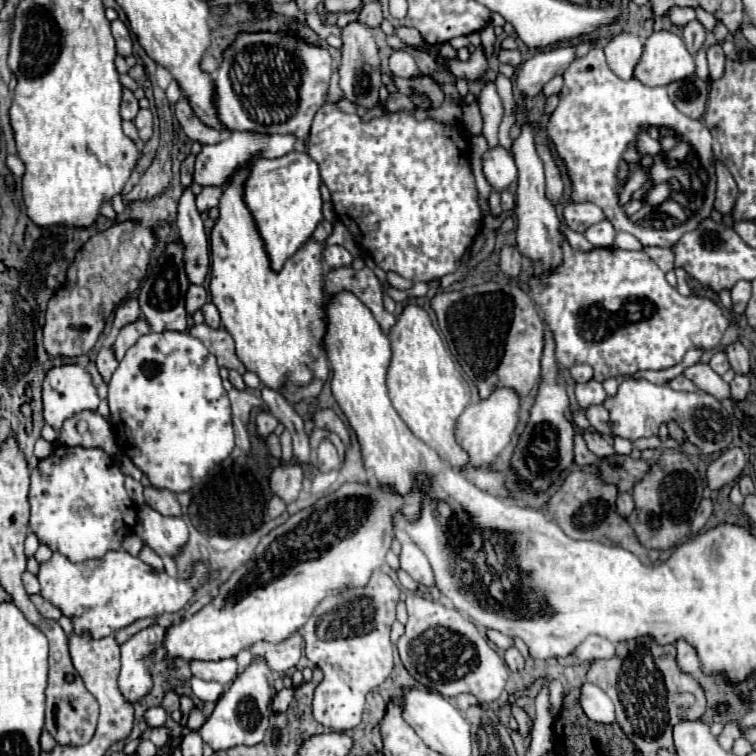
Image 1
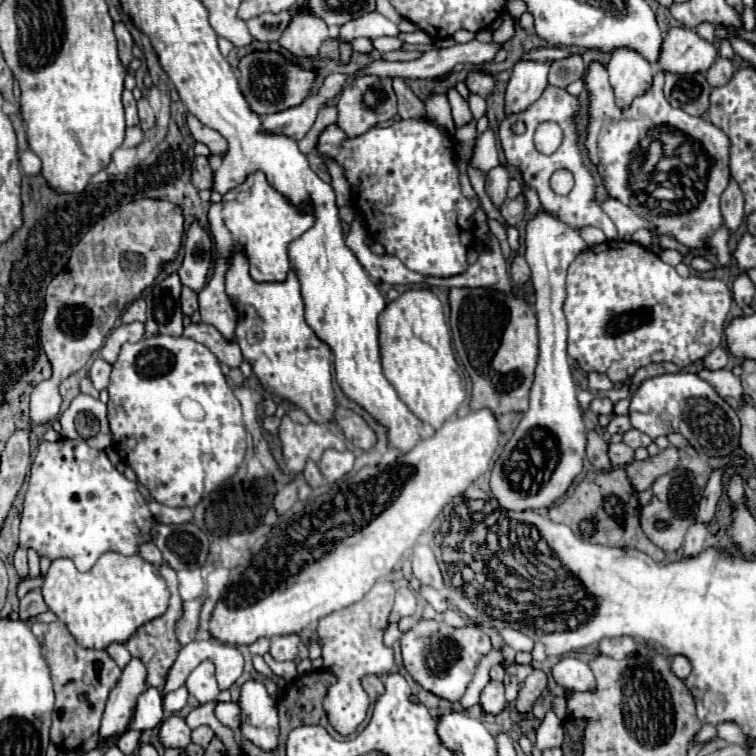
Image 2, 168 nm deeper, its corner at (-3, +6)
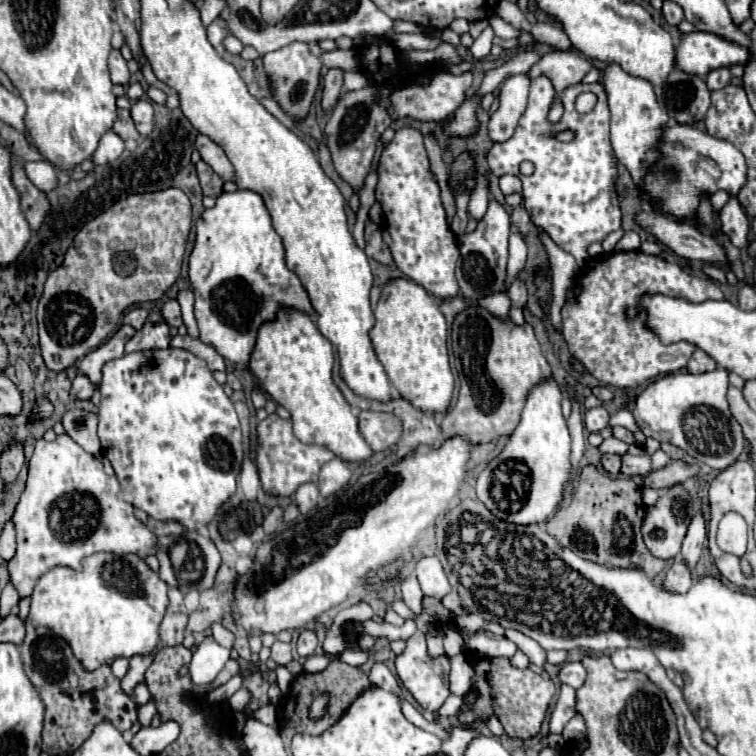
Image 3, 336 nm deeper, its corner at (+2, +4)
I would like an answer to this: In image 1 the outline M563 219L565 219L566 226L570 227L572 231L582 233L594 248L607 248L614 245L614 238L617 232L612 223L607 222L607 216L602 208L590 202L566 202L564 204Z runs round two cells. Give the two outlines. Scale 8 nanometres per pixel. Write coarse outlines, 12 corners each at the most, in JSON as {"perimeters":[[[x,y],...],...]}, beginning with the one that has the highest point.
{"perimeters":[[[566,202],[563,219],[572,231],[584,233],[607,220],[590,202]],[[605,220],[583,235],[594,248],[614,245],[617,232]]]}

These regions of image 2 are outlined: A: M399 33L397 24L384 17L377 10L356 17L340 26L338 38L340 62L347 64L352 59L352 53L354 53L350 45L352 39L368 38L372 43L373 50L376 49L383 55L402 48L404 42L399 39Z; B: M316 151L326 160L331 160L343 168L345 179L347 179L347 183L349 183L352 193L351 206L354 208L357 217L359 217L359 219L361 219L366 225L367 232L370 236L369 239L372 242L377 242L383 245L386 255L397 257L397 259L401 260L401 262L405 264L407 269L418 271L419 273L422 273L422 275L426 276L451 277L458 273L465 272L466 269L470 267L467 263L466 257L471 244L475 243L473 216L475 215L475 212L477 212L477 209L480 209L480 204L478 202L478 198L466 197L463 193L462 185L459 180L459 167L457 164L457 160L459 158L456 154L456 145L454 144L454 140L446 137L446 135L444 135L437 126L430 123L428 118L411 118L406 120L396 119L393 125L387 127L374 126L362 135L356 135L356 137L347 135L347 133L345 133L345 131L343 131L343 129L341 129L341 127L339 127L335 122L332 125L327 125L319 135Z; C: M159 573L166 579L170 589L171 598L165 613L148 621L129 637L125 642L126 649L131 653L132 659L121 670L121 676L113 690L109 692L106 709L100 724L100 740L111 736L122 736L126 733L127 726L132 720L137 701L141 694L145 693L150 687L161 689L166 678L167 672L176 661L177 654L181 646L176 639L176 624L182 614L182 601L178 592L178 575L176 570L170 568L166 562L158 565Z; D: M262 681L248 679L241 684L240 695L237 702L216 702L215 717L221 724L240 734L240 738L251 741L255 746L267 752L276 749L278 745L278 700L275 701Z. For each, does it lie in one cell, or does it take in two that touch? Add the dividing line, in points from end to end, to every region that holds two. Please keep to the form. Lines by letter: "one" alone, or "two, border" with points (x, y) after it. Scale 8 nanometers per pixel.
A: two, border (397, 37), (382, 35), (368, 39)
B: one
C: two, border (132, 657), (136, 656), (145, 665), (145, 681), (150, 686)
D: two, border (236, 702), (239, 709), (238, 731)

